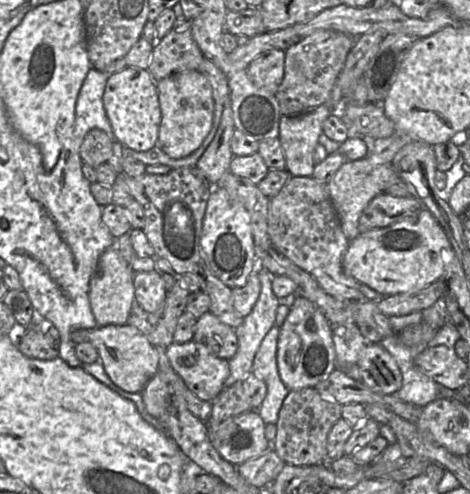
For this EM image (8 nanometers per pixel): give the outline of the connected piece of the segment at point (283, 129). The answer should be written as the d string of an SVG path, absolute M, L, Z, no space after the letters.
M329 104L297 116L282 116L279 139L286 158L286 170L296 177L312 177L314 151L323 133L324 121L331 115Z

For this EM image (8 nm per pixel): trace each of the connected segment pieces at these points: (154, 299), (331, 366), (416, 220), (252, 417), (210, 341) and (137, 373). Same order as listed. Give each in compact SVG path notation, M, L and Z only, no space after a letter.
M157 269L135 272L135 301L147 312L156 312L165 302L168 291L162 273Z
M296 294L281 304L289 306L289 314L280 328L277 366L281 380L290 390L314 388L336 369L336 354L332 326L309 299Z
M426 209L414 217L385 228L359 233L351 240L342 259L343 271L361 284L383 296L393 296L420 290L441 279L446 271L450 242Z
M257 410L226 419L217 427L209 427L209 437L228 462L239 466L259 457L271 448L265 436L265 423Z
M211 311L198 318L193 340L204 344L213 354L225 360L230 360L238 349L236 330L219 320Z
M107 325L91 329L90 342L98 350L99 359L112 382L124 391L141 393L148 381L159 372L159 355L154 345L132 325Z

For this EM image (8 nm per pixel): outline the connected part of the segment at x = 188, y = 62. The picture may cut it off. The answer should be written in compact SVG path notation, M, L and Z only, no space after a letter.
M176 18L171 30L162 39L151 43L154 48L148 71L155 82L174 73L198 70L205 58L185 19Z

